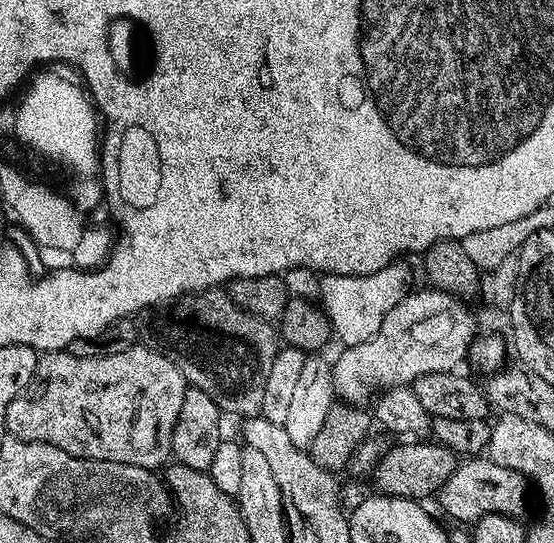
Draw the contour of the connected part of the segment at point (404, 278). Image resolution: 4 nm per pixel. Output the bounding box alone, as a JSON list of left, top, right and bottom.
[319,263,409,346]

